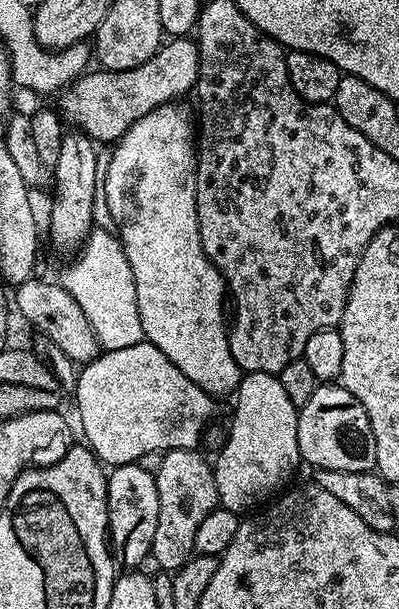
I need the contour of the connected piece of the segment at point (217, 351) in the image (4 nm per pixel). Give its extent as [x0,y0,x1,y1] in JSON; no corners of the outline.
[103,102,243,398]

